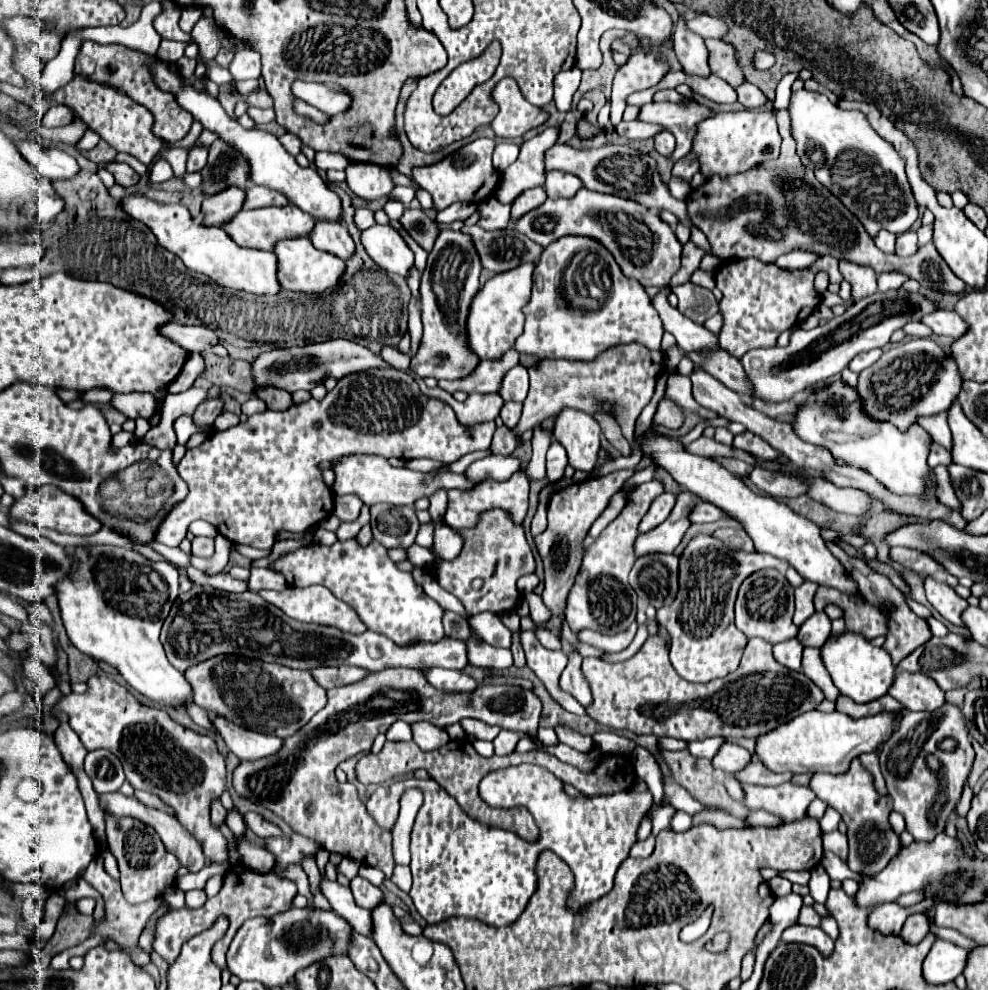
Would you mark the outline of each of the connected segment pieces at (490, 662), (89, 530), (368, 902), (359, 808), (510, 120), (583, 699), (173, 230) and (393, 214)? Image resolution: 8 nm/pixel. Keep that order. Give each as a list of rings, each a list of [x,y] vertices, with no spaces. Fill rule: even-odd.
[[[471,633],[471,639],[465,641],[469,649],[469,661],[475,667],[511,667],[513,665],[513,655],[509,649],[499,649],[483,643],[475,633]]]
[[[43,485],[19,497],[11,507],[11,515],[15,519],[29,521],[39,527],[49,527],[49,529],[55,529],[59,533],[69,533],[69,535],[93,535],[101,529],[101,523],[93,519],[89,513],[85,513],[83,505],[75,497],[71,497],[69,493],[61,491],[55,485]]]
[[[353,877],[351,879],[351,891],[353,891],[353,897],[355,897],[355,903],[359,907],[365,907],[365,909],[371,909],[375,903],[379,905],[383,901],[383,893],[379,887],[371,885],[367,879],[363,877]]]
[[[417,669],[375,671],[363,677],[363,681],[329,689],[327,697],[327,707],[303,729],[287,737],[279,753],[251,763],[243,761],[233,771],[233,787],[241,797],[253,803],[257,803],[259,793],[259,805],[279,815],[295,833],[311,837],[329,853],[377,867],[385,877],[391,877],[395,867],[391,831],[375,825],[375,819],[367,813],[365,803],[357,795],[357,787],[339,783],[335,767],[371,749],[375,737],[387,733],[399,719],[407,723],[429,721],[437,727],[447,727],[463,717],[473,717],[501,729],[535,733],[543,707],[541,699],[531,689],[521,689],[517,685],[481,685],[471,693],[447,693],[431,687]]]
[[[511,77],[501,79],[491,97],[499,105],[499,115],[491,123],[493,131],[499,137],[523,137],[527,131],[537,129],[549,119],[549,113],[531,105],[519,91],[517,83]]]
[[[569,653],[569,663],[561,673],[561,689],[571,693],[583,707],[591,705],[591,697],[585,695],[585,677],[583,677],[581,659],[577,659],[577,653]]]
[[[135,191],[127,197],[123,197],[121,207],[125,209],[125,213],[129,217],[145,223],[157,237],[159,245],[163,249],[175,253],[187,265],[187,269],[211,277],[221,287],[243,289],[243,291],[255,293],[255,295],[277,293],[279,281],[277,281],[275,253],[239,247],[227,237],[227,233],[221,227],[207,227],[203,223],[195,223],[191,219],[191,213],[187,207],[157,203],[149,197],[145,197],[141,191]]]
[[[387,201],[385,207],[383,207],[383,211],[387,213],[389,219],[399,219],[399,217],[403,215],[405,207],[403,207],[403,203],[399,203],[399,201]]]

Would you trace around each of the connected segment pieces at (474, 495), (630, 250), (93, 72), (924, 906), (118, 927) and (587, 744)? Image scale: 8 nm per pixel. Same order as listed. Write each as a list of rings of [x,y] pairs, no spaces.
[[[515,473],[511,479],[507,481],[483,481],[479,483],[473,491],[451,491],[449,493],[449,507],[445,513],[445,523],[455,527],[455,529],[473,529],[479,523],[479,513],[485,513],[487,509],[503,509],[511,515],[511,519],[515,523],[523,523],[525,515],[527,515],[527,507],[529,507],[529,479],[527,475]]]
[[[581,187],[571,199],[547,199],[541,207],[517,221],[517,231],[525,233],[541,247],[547,247],[551,241],[557,241],[565,235],[595,237],[595,241],[611,251],[621,271],[627,277],[637,279],[643,287],[667,287],[671,277],[681,267],[681,243],[665,221],[635,201],[595,193],[585,187]]]
[[[87,39],[87,41],[81,43],[79,55],[75,59],[73,73],[81,75],[81,77],[87,77],[89,81],[95,81],[95,83],[119,89],[121,93],[125,93],[127,97],[131,97],[135,103],[147,107],[151,111],[151,115],[155,117],[153,133],[159,139],[163,139],[163,141],[175,143],[175,141],[183,139],[189,133],[193,117],[185,109],[181,109],[177,105],[177,101],[175,101],[175,97],[171,93],[163,93],[163,91],[159,91],[155,87],[152,81],[153,75],[149,73],[147,65],[145,65],[147,59],[149,57],[145,53],[129,49],[129,47],[123,47],[123,45],[101,45],[101,43],[95,43],[95,41]]]
[[[923,899],[921,902],[909,907],[899,907],[895,903],[877,905],[869,913],[869,925],[871,925],[871,929],[875,929],[883,935],[899,935],[899,931],[903,927],[905,919],[909,917],[909,913],[923,912],[933,908],[935,904],[933,899]]]
[[[99,855],[95,861],[91,861],[91,865],[87,867],[87,871],[83,873],[83,879],[85,879],[85,881],[95,881],[95,889],[99,889],[99,893],[101,893],[103,899],[105,899],[107,919],[105,919],[103,923],[97,923],[95,933],[97,933],[97,935],[109,935],[113,941],[117,941],[119,945],[123,945],[123,947],[127,949],[129,957],[131,957],[139,967],[147,965],[147,963],[151,961],[151,959],[149,959],[149,953],[145,953],[145,951],[139,947],[137,939],[139,939],[139,935],[141,935],[141,929],[143,929],[145,923],[149,921],[149,917],[161,907],[161,903],[163,903],[165,899],[163,899],[163,897],[157,897],[155,901],[147,901],[147,903],[141,903],[141,905],[129,905],[129,903],[125,901],[125,897],[123,897],[123,891],[121,891],[119,881],[113,879],[113,877],[109,877],[109,875],[105,873],[105,869],[103,869],[103,857],[101,857],[101,855]]]
[[[557,725],[555,733],[557,733],[559,743],[565,743],[565,745],[577,749],[577,751],[589,751],[593,747],[593,739],[591,737],[585,737],[579,731],[575,731],[575,729],[567,727],[567,725]]]

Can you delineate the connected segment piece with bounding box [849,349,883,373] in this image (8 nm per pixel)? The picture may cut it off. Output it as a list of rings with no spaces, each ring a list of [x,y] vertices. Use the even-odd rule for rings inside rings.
[[[871,349],[871,351],[867,351],[867,353],[859,353],[859,355],[849,363],[849,369],[855,371],[855,373],[861,373],[863,369],[871,367],[881,355],[883,355],[881,349]]]

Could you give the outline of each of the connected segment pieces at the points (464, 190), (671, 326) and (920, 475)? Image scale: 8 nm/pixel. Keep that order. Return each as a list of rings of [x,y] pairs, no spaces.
[[[477,139],[469,145],[465,145],[463,149],[459,149],[457,153],[453,153],[451,157],[445,157],[437,165],[413,169],[413,177],[425,191],[431,193],[437,211],[441,211],[441,209],[445,209],[445,207],[449,207],[451,203],[457,203],[457,201],[477,205],[477,203],[485,201],[487,197],[491,197],[493,191],[499,187],[497,183],[499,183],[501,177],[491,163],[493,149],[495,149],[493,139]]]
[[[661,289],[661,293],[653,299],[653,307],[661,317],[665,331],[669,331],[677,339],[677,345],[687,353],[689,351],[703,353],[703,351],[719,349],[719,337],[707,331],[703,325],[691,323],[687,317],[679,313],[679,309],[673,309],[667,303],[667,295],[669,295],[669,289]]]
[[[837,381],[825,389],[817,389],[821,401],[815,405],[805,405],[795,415],[797,435],[813,445],[825,445],[831,449],[833,457],[845,459],[849,467],[865,469],[877,481],[881,481],[889,491],[897,495],[921,495],[923,479],[931,473],[927,465],[927,453],[931,437],[929,433],[913,425],[907,433],[901,433],[891,423],[873,421],[861,411],[861,399],[855,389],[847,387],[843,381]]]

